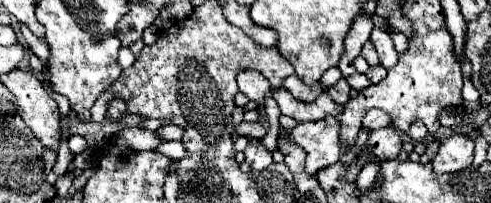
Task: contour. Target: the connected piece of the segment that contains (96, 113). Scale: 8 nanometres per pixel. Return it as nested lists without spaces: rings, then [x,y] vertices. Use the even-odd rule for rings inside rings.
[[[111,87],[99,95],[99,99],[97,99],[97,101],[93,103],[93,107],[91,107],[91,115],[89,115],[89,121],[91,121],[91,123],[97,123],[97,121],[103,121],[103,119],[105,119],[107,105],[109,105],[109,101],[111,101],[113,97],[115,97],[115,95],[113,95],[113,89],[111,89]]]

